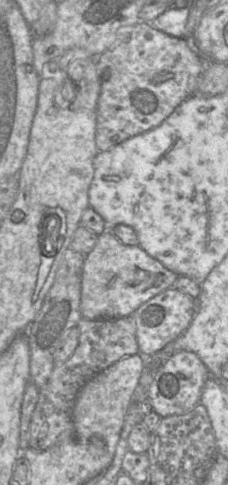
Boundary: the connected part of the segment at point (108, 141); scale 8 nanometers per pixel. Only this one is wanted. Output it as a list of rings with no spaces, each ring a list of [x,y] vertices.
[[[145,21],[121,27],[117,31],[115,42],[106,51],[93,57],[100,81],[95,134],[99,151],[106,151],[161,124],[179,104],[195,93],[203,71],[202,56],[193,47],[190,39],[170,36]]]

